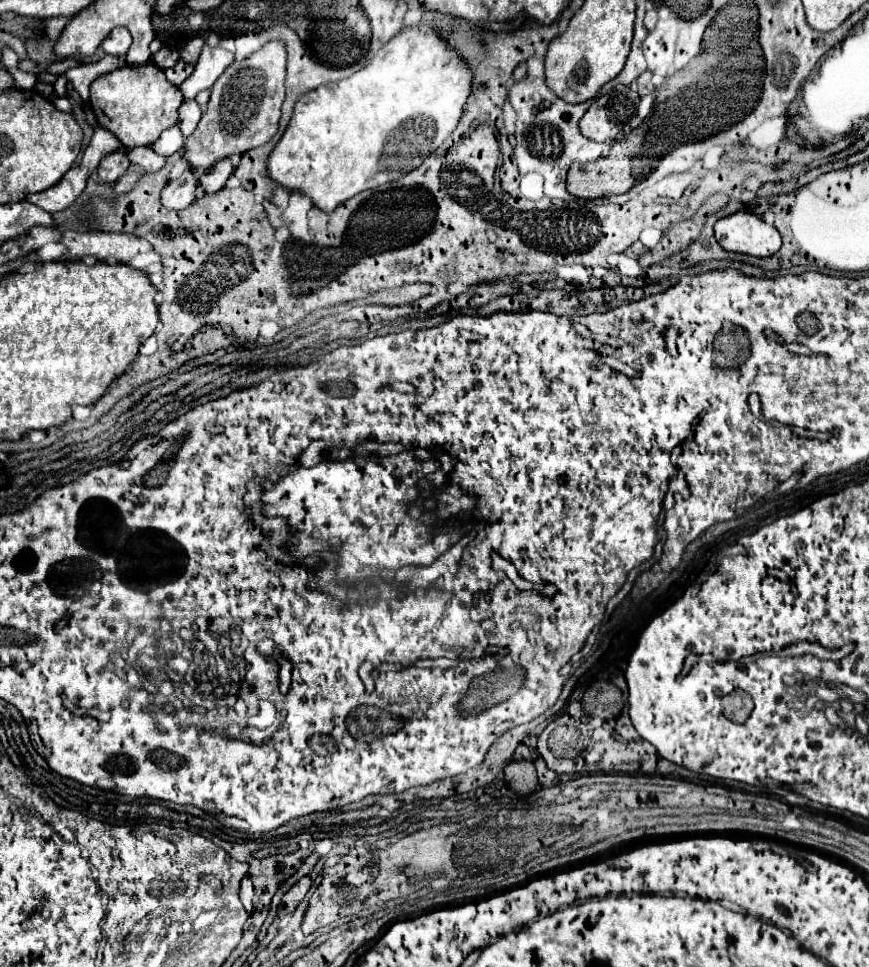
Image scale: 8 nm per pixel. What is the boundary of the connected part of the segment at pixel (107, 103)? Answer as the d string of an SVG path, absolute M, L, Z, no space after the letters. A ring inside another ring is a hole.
M152 63L126 65L116 71L98 75L90 85L90 107L100 127L118 137L122 145L152 145L160 133L178 121L182 93L172 85L164 71Z

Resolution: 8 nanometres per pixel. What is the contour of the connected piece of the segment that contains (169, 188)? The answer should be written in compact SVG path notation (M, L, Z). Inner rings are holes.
M186 169L178 179L168 181L162 189L162 205L168 209L186 209L196 199L198 177L194 169Z

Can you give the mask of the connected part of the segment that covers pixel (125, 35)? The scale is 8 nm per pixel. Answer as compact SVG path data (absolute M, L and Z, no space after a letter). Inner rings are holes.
M116 27L102 43L102 49L110 55L126 55L128 47L132 45L132 35L126 27Z

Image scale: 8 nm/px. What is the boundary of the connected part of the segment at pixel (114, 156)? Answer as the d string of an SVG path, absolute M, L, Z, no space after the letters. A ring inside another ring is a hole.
M122 151L110 153L110 155L106 155L100 161L100 165L98 165L98 177L104 183L114 183L126 169L128 169L128 159L124 157L124 153Z

